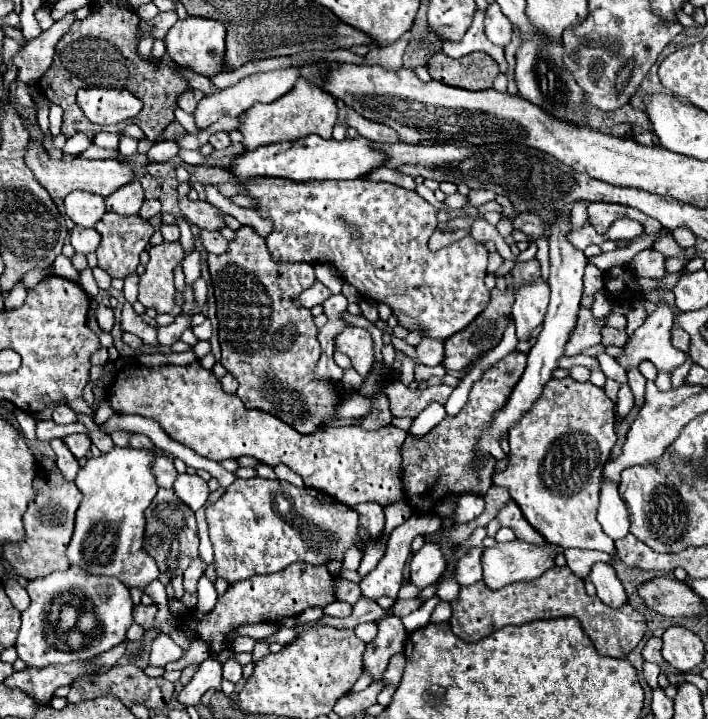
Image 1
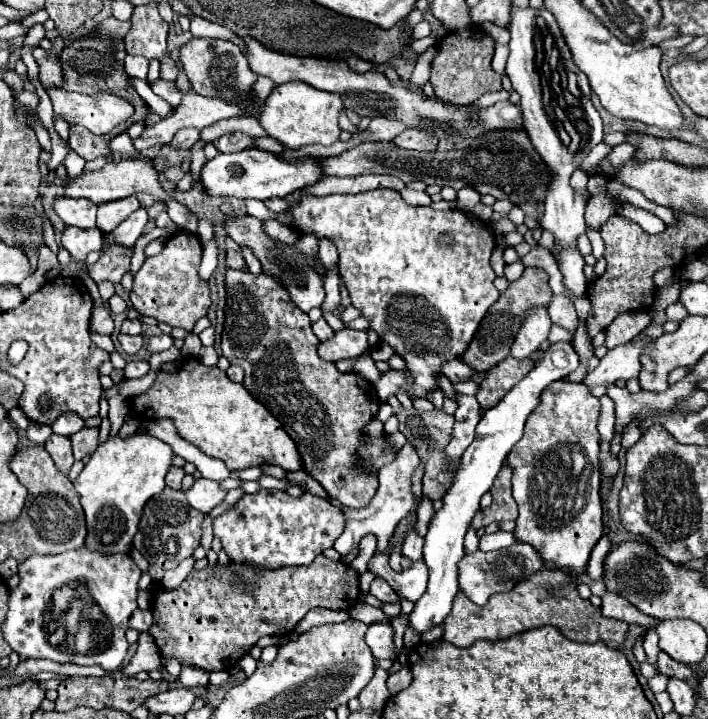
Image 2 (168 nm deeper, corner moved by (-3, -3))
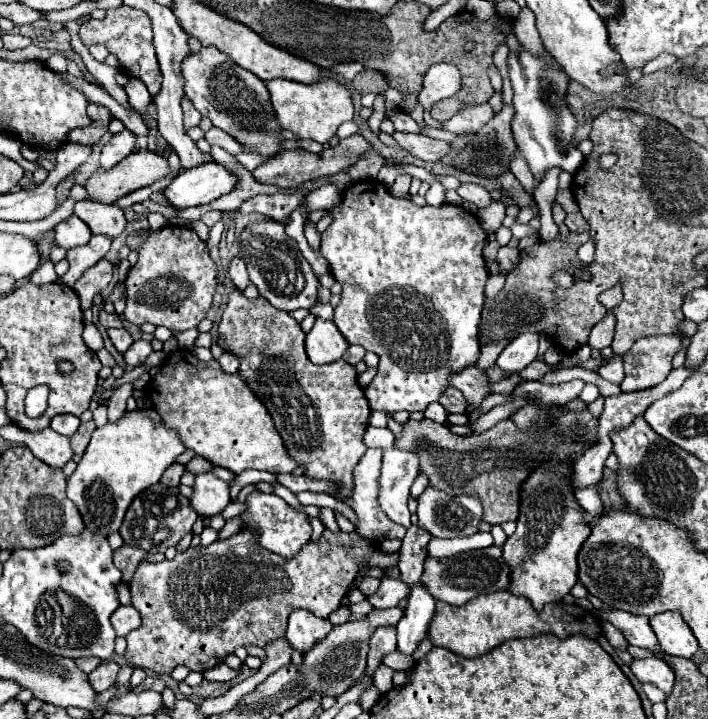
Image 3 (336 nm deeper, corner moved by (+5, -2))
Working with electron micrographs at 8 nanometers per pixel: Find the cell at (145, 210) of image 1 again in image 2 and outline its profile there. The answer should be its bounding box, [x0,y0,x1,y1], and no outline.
[104,207,148,247]

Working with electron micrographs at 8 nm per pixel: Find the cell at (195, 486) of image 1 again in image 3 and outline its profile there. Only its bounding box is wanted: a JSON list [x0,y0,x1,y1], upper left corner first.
[190,472,230,516]

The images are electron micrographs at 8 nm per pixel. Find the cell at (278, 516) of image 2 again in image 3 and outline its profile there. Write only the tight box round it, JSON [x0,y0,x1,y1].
[240,490,312,558]

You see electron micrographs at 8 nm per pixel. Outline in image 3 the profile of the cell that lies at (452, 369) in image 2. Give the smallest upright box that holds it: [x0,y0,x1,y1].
[448,366,490,408]

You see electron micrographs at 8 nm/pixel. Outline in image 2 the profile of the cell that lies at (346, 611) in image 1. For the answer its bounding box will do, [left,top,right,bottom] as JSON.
[294,607,348,635]

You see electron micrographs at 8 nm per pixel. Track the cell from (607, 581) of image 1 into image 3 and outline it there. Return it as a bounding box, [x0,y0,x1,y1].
[598,610,662,654]

